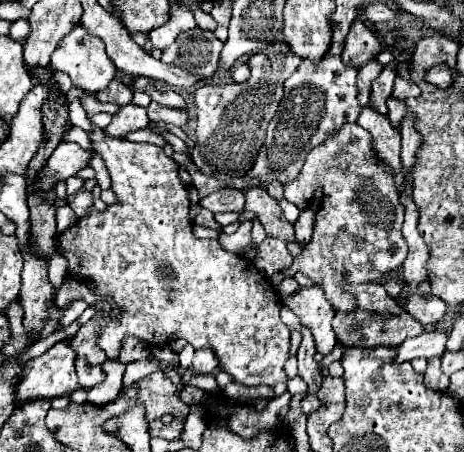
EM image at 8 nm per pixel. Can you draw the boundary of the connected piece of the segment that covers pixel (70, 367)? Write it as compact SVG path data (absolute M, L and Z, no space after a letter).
M57 342L43 356L29 360L29 366L25 366L25 374L21 376L21 386L17 386L17 406L29 400L37 400L37 398L53 400L57 396L71 394L73 390L79 388L73 352L67 352L67 346L69 346L67 342Z

